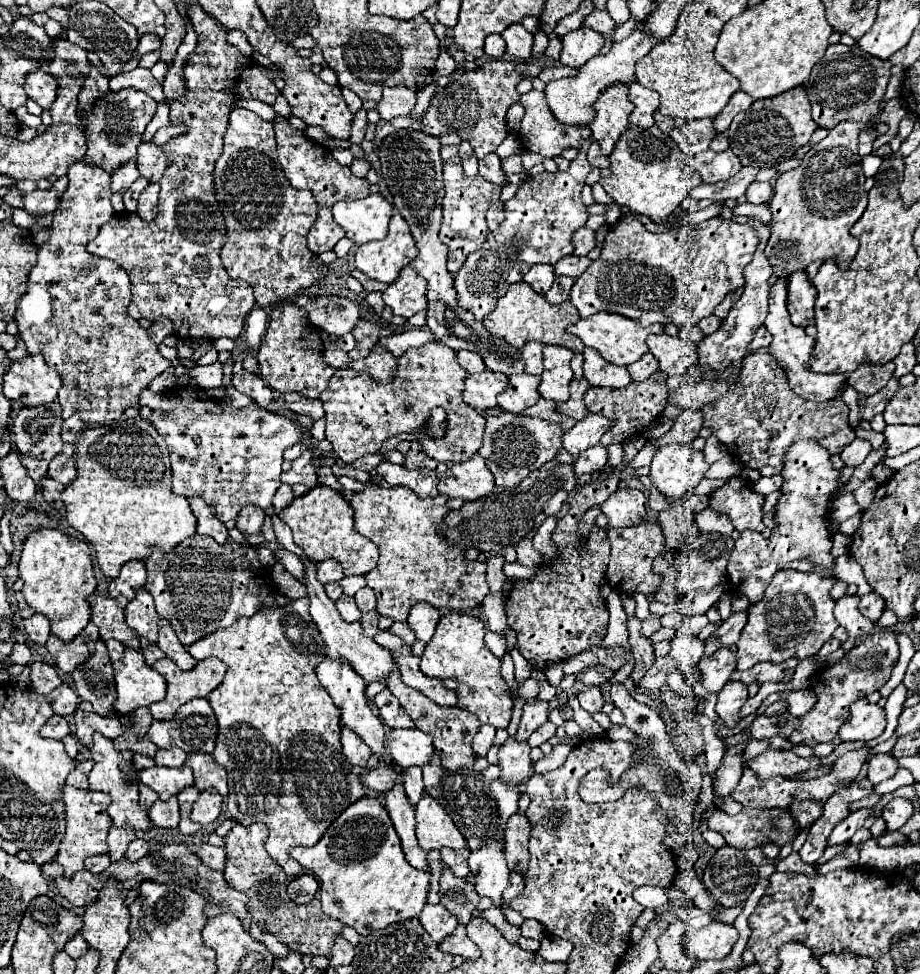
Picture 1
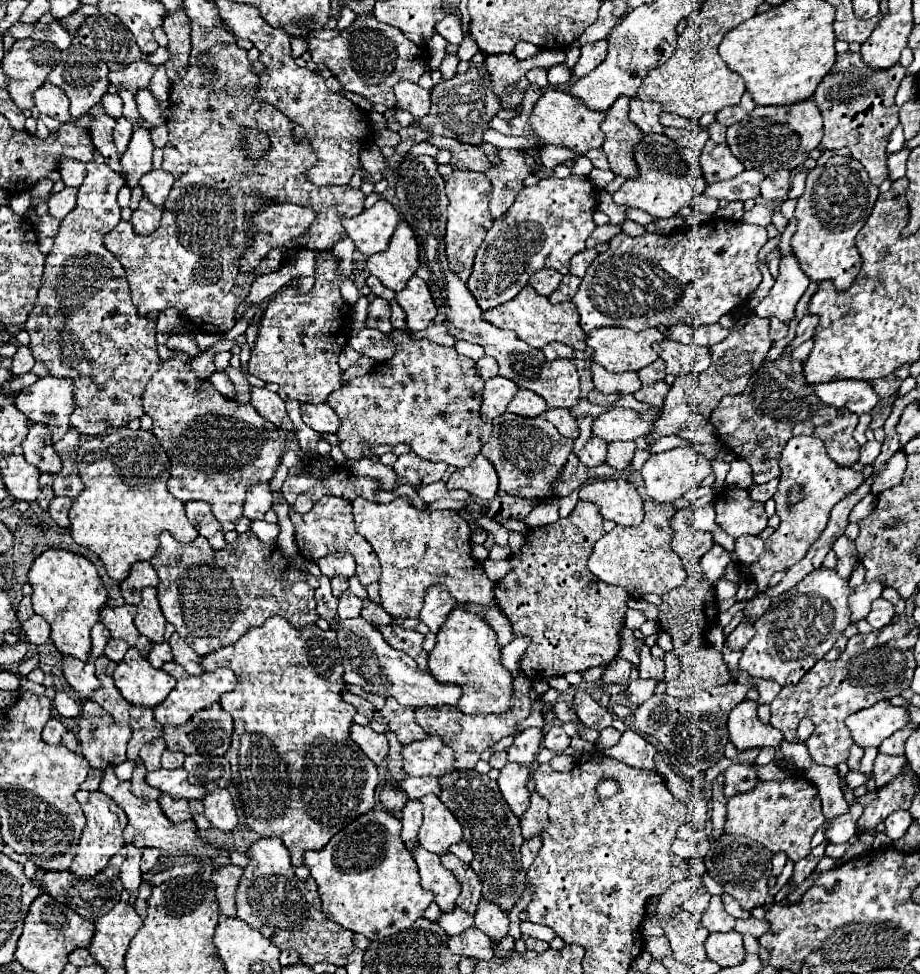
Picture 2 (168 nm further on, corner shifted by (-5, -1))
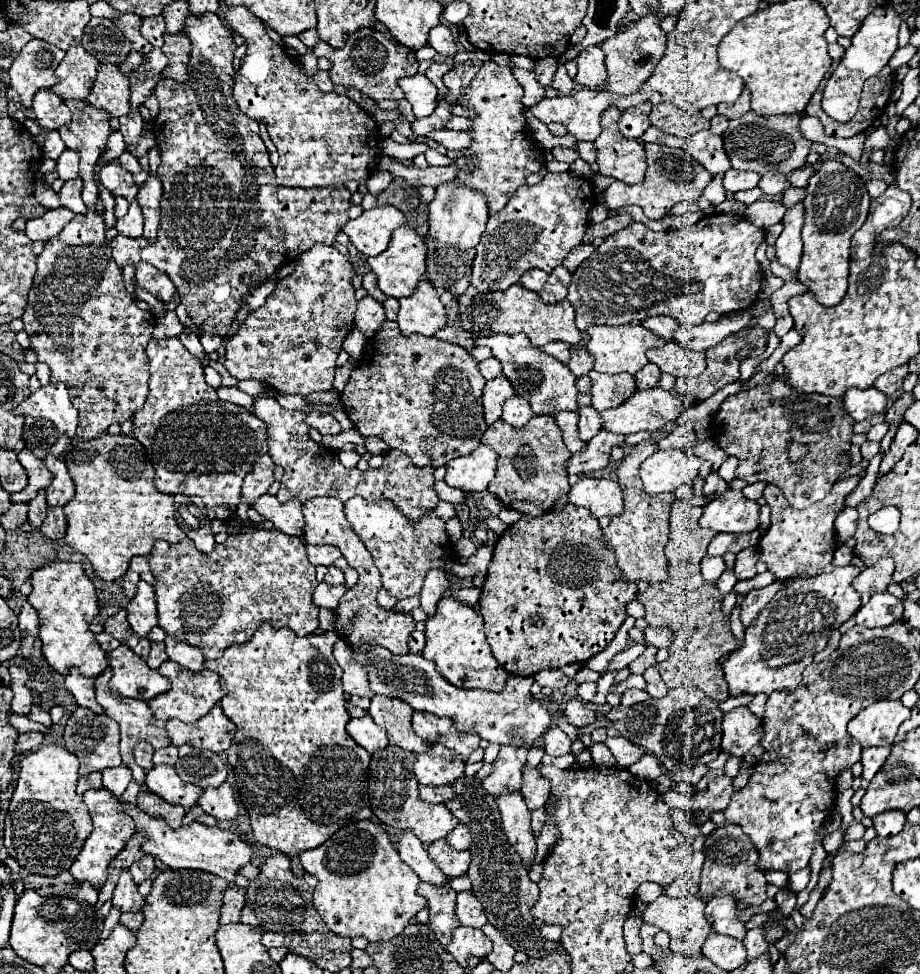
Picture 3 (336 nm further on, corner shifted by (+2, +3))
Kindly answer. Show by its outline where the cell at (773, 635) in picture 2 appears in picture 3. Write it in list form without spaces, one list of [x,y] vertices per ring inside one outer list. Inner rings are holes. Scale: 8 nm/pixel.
[[[843,566],[843,568],[833,568],[833,572],[829,574],[819,574],[819,576],[807,576],[807,578],[799,578],[795,580],[793,586],[781,588],[773,600],[769,602],[769,606],[765,606],[765,610],[759,614],[757,622],[753,622],[753,626],[749,626],[745,630],[745,642],[739,650],[733,650],[729,660],[723,664],[723,672],[725,672],[725,680],[729,684],[729,692],[731,694],[771,694],[773,690],[795,690],[797,684],[801,682],[801,674],[803,670],[813,662],[813,654],[823,650],[827,646],[827,640],[831,636],[831,632],[835,628],[839,628],[845,620],[851,618],[851,614],[855,614],[855,610],[861,606],[861,596],[853,590],[851,582],[853,578],[859,574],[861,570],[855,566]]]

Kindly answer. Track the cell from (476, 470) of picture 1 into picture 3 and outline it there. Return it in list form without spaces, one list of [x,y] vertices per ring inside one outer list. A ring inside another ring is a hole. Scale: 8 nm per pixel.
[[[479,444],[469,456],[459,456],[447,464],[445,482],[463,492],[483,492],[495,478],[495,464],[497,454],[489,446]]]

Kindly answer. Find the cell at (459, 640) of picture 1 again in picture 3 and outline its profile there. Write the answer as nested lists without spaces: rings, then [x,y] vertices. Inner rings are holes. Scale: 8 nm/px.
[[[441,598],[435,616],[427,618],[425,638],[427,644],[423,650],[423,658],[433,660],[437,664],[437,670],[451,684],[459,688],[481,688],[489,692],[501,692],[505,688],[505,680],[509,674],[493,658],[483,632],[483,618],[473,612],[469,604],[463,604],[455,598]]]

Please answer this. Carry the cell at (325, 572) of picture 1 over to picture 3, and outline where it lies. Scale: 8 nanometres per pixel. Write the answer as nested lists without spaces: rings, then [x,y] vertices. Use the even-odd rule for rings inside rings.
[[[307,546],[309,562],[313,566],[333,566],[337,558],[341,558],[341,550],[337,546]]]

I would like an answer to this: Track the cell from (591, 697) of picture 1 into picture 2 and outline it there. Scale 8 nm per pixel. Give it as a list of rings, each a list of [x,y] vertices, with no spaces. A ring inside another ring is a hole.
[[[576,692],[574,698],[572,698],[572,704],[574,704],[574,710],[578,714],[578,718],[588,726],[588,728],[594,728],[594,730],[604,730],[612,724],[614,716],[602,708],[598,702],[594,702],[588,694],[584,692]]]

